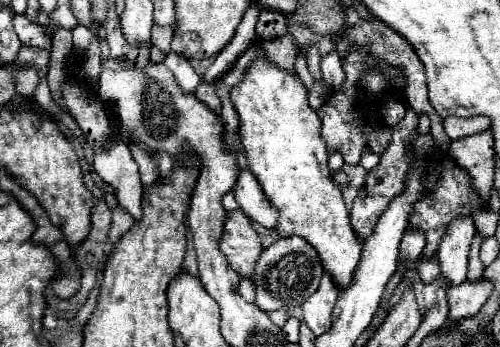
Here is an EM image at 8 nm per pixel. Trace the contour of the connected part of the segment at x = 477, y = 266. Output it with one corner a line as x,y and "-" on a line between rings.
477,233
473,237
473,243
471,243
471,255
469,255
469,275
467,279
469,281
479,281
481,275
483,275
483,265
481,265
481,259
479,259
479,249
481,249
481,243
483,243
483,237

